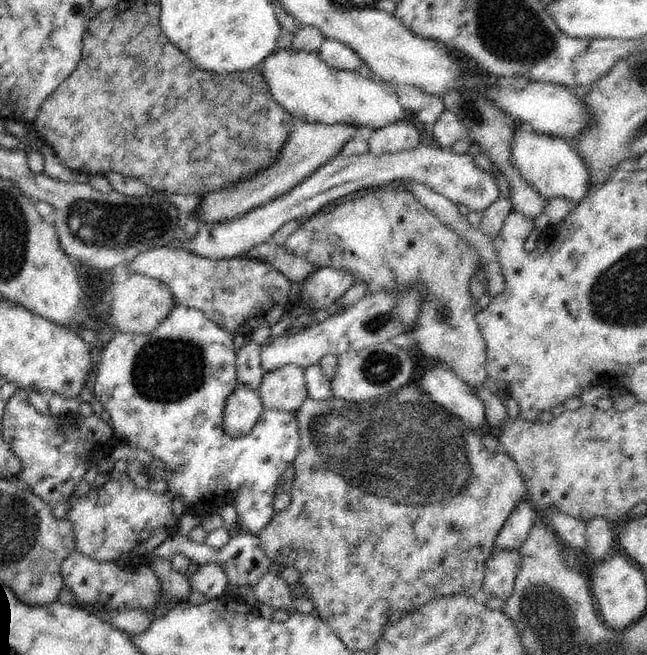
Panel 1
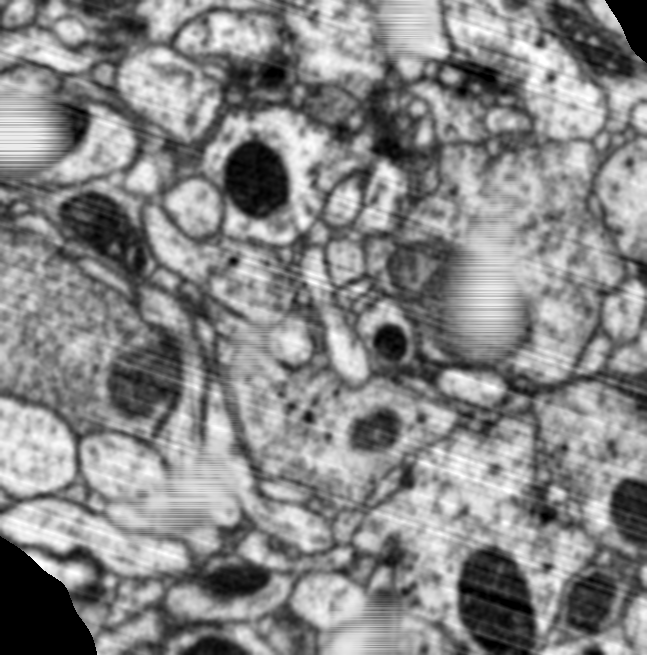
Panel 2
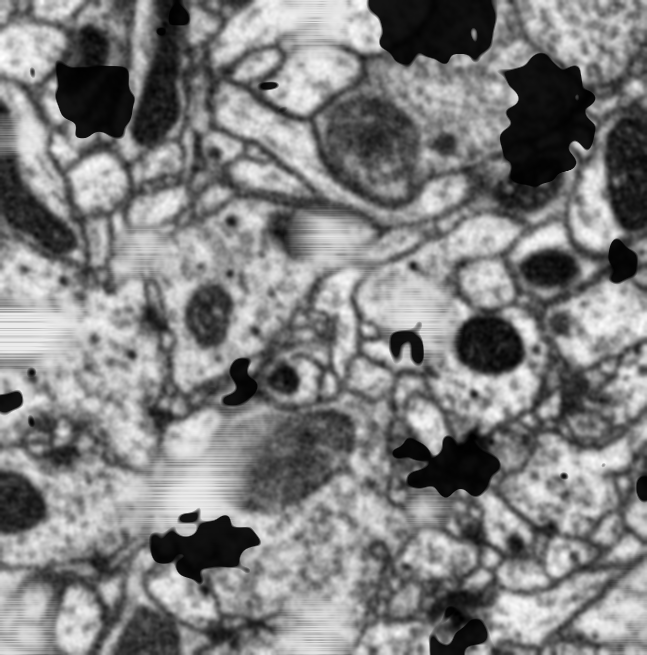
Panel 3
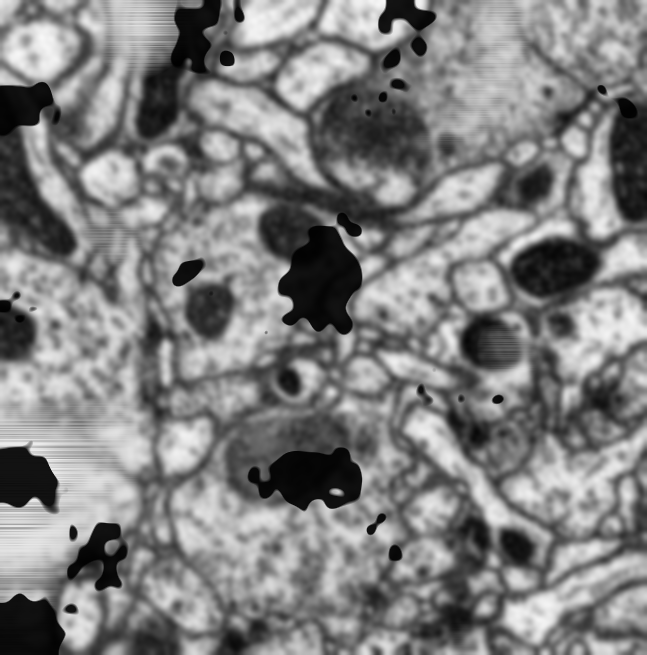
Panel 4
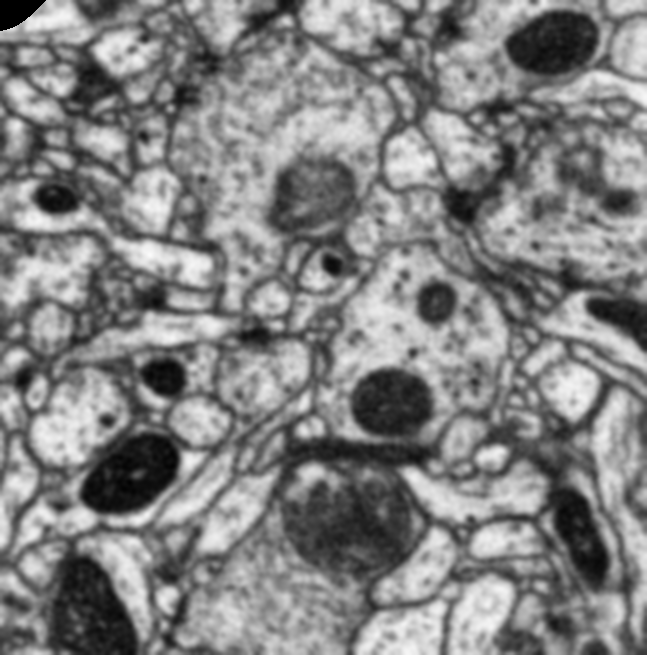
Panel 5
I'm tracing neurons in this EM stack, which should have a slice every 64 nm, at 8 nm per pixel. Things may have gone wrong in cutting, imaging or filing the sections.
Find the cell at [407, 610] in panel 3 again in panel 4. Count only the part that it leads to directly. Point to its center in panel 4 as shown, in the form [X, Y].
[401, 614]

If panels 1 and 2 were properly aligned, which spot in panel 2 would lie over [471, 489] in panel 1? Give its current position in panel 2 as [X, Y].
[543, 339]

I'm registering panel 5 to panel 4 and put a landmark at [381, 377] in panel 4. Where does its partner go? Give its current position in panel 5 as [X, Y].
[251, 304]

